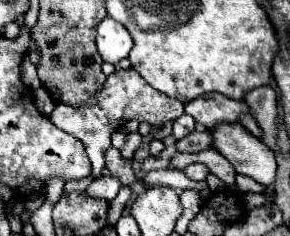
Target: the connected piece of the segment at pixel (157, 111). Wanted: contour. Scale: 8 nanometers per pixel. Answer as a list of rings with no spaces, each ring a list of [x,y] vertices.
[[[116,69],[116,73],[112,73],[106,81],[106,87],[100,91],[96,105],[92,107],[70,107],[60,103],[52,115],[50,121],[60,127],[62,131],[78,137],[84,147],[86,153],[92,161],[92,179],[100,179],[102,177],[102,169],[106,167],[106,159],[104,153],[110,147],[110,135],[116,129],[122,129],[130,119],[136,121],[148,121],[150,125],[162,125],[166,121],[174,121],[180,115],[184,115],[184,105],[164,93],[160,93],[158,89],[152,89],[144,77],[140,77],[140,73],[136,73],[136,69]]]

